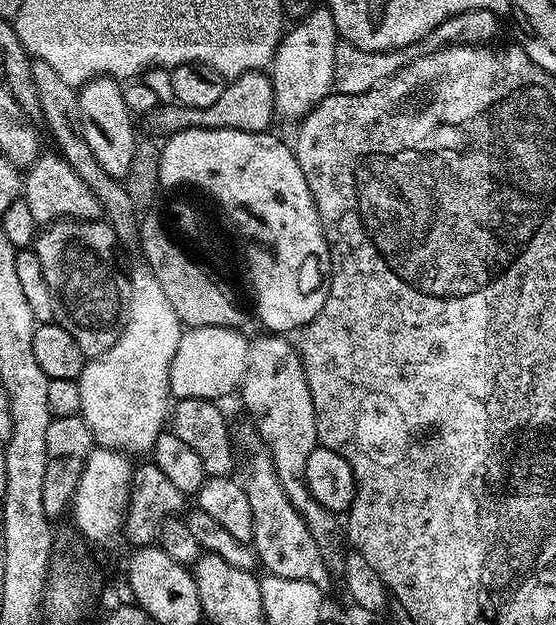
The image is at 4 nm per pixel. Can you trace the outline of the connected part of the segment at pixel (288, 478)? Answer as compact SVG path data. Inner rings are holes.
M262 335L254 337L248 346L248 365L245 368L241 385L243 404L247 407L247 412L251 415L251 420L255 423L260 438L263 439L262 447L271 457L273 470L277 474L277 482L281 482L281 490L285 490L285 498L289 498L293 510L301 514L305 526L309 526L309 534L313 534L313 542L317 542L317 550L321 550L321 558L325 566L333 574L339 574L343 571L345 555L345 536L341 531L340 517L334 512L325 510L325 506L321 506L321 502L317 502L317 498L309 494L309 486L305 482L305 466L309 462L309 454L313 454L313 450L320 447L320 443L317 438L317 418L313 410L313 398L303 373L303 362L299 359L296 345L292 341L290 344L287 341L290 339L286 335Z

